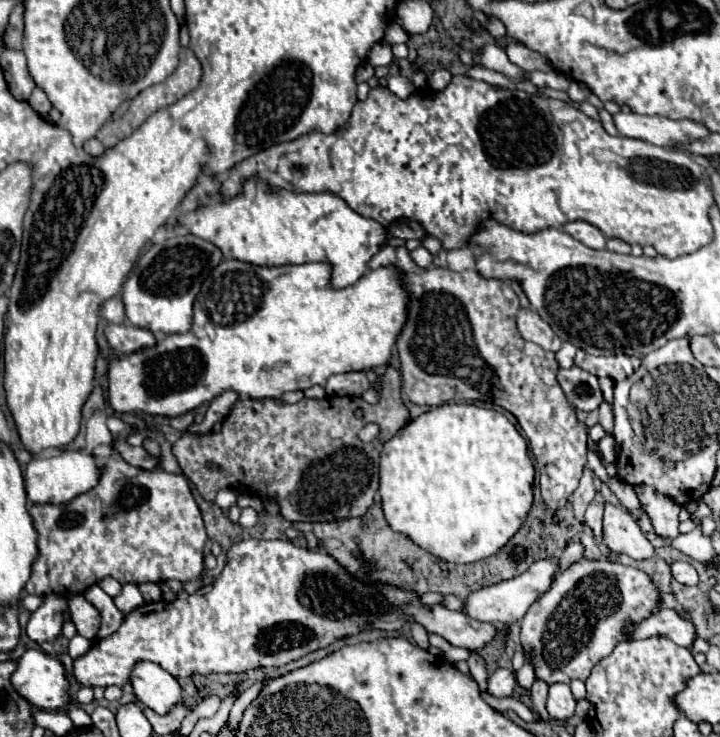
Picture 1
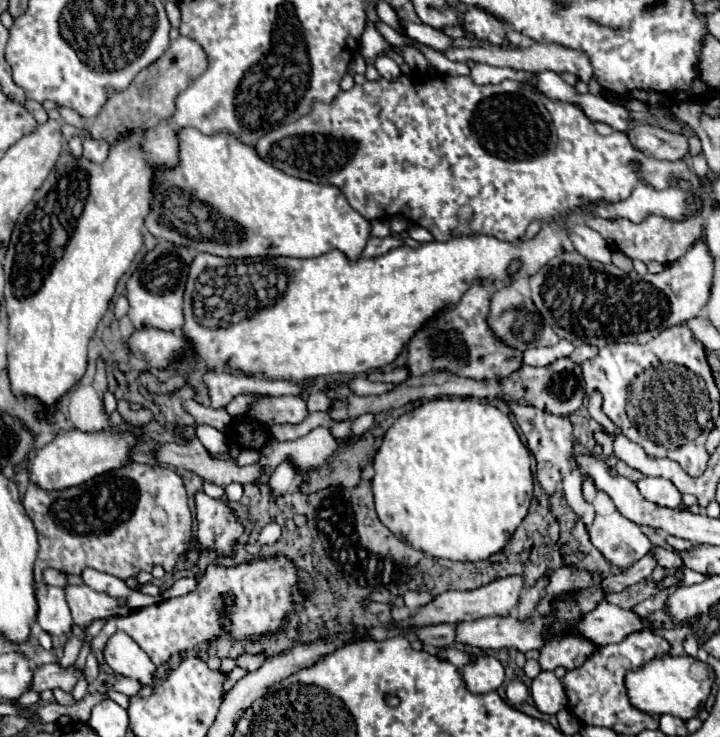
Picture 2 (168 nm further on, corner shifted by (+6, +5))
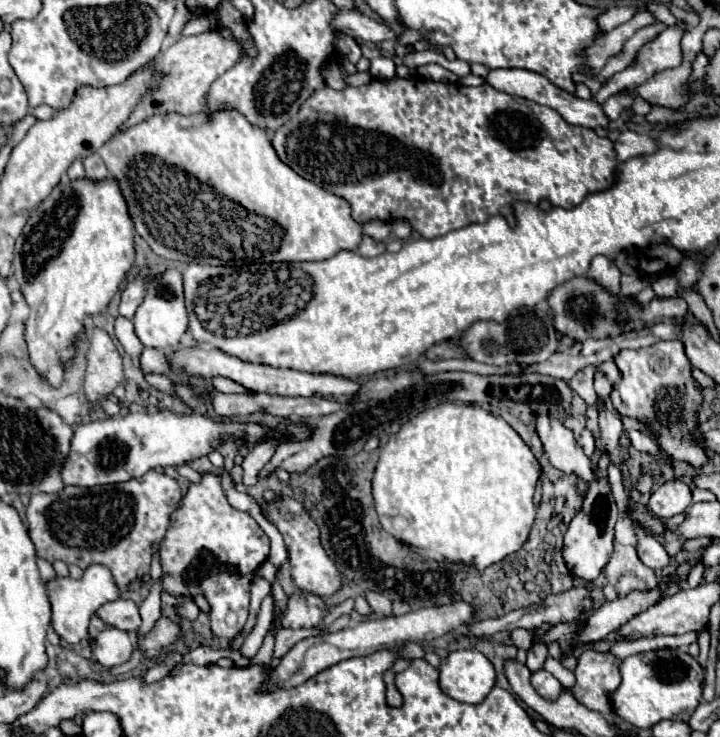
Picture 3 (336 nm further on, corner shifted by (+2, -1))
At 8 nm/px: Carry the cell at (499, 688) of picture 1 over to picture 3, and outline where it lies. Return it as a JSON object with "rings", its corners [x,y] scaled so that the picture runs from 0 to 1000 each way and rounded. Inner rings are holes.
{"rings":[[[631,882],[611,896],[608,928],[619,944],[664,955],[689,928],[689,912],[681,896],[664,882]]]}

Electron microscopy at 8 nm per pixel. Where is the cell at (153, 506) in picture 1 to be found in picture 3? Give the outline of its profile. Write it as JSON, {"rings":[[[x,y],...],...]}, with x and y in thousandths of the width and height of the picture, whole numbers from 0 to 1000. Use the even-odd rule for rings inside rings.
{"rings":[[[217,638],[200,643],[200,649],[189,649],[183,654],[169,654],[161,659],[92,659],[83,670],[44,670],[36,689],[39,725],[50,741],[50,752],[61,760],[89,760],[92,765],[108,765],[111,771],[119,771],[125,765],[144,765],[156,773],[167,801],[178,803],[178,792],[186,784],[208,776],[211,738],[225,735],[228,719],[233,719],[239,687],[244,687],[244,676],[250,676],[250,670],[253,668],[247,654]]]}

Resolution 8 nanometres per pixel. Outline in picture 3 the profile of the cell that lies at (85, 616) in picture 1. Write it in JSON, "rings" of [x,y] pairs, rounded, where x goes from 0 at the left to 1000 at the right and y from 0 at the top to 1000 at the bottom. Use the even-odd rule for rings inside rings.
{"rings":[[[164,811],[158,817],[147,817],[136,828],[136,836],[144,844],[150,844],[153,849],[161,849],[161,852],[167,852],[172,858],[186,858],[197,847],[189,817],[183,817],[178,811]]]}

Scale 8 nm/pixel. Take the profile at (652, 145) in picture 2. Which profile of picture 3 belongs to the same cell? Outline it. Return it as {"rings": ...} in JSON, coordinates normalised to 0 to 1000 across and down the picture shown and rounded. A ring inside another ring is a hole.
{"rings":[[[869,176],[853,193],[853,204],[858,220],[867,220],[883,209],[906,209],[906,187]]]}

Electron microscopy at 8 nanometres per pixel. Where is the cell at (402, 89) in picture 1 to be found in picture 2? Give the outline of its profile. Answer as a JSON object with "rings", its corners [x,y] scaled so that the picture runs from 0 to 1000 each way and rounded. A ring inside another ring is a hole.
{"rings":[[[525,76],[522,79],[522,95],[536,106],[536,109],[550,109],[553,103],[556,103],[556,92],[553,92],[553,87],[544,81],[544,79],[539,79],[539,76]]]}

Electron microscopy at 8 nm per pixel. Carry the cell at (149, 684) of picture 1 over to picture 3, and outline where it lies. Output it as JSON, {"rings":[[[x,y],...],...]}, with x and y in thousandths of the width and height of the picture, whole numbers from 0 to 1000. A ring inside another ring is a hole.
{"rings":[[[156,849],[136,858],[133,866],[122,866],[122,871],[128,879],[128,890],[147,906],[172,901],[186,882],[186,874],[178,858],[156,852]]]}

